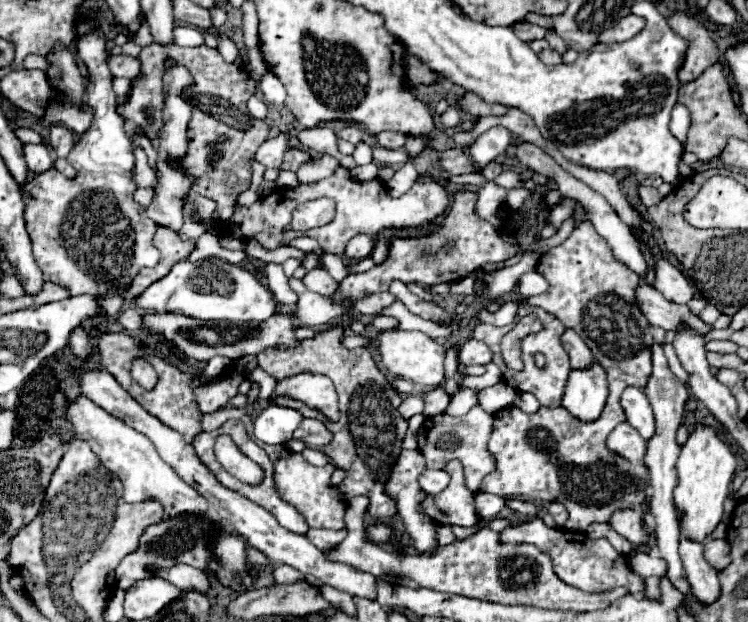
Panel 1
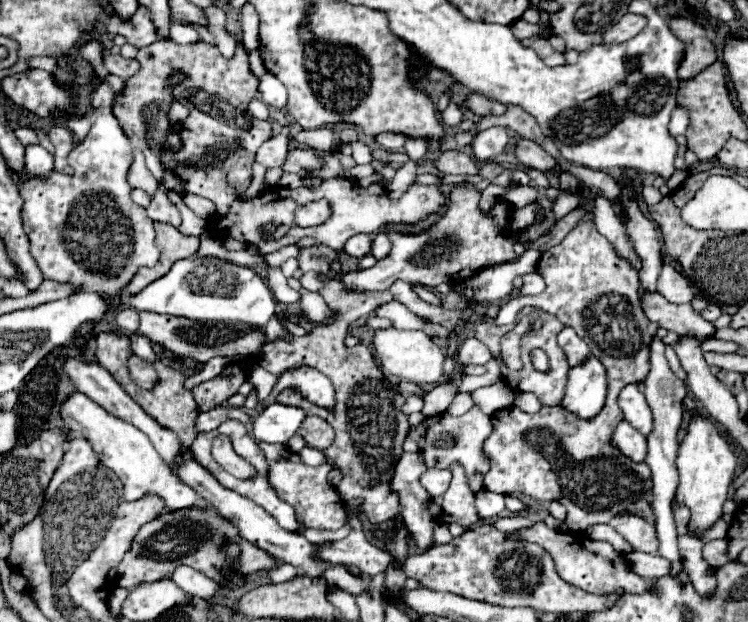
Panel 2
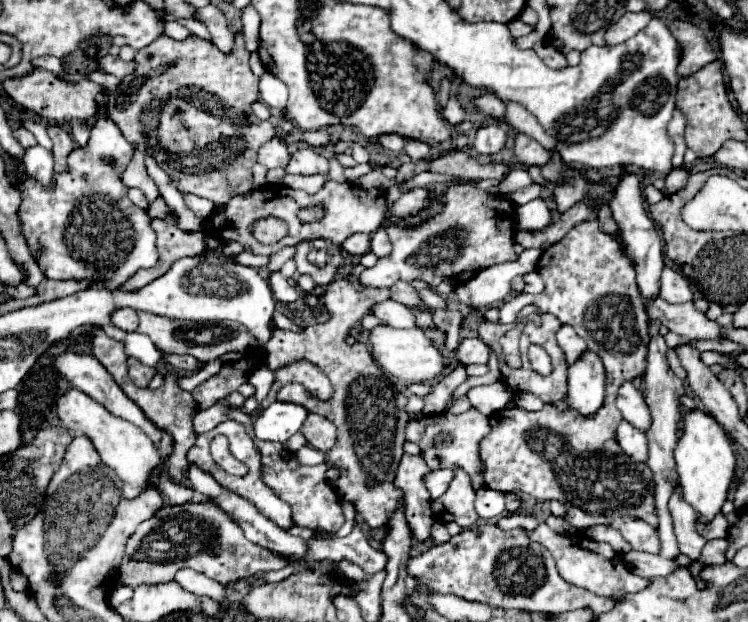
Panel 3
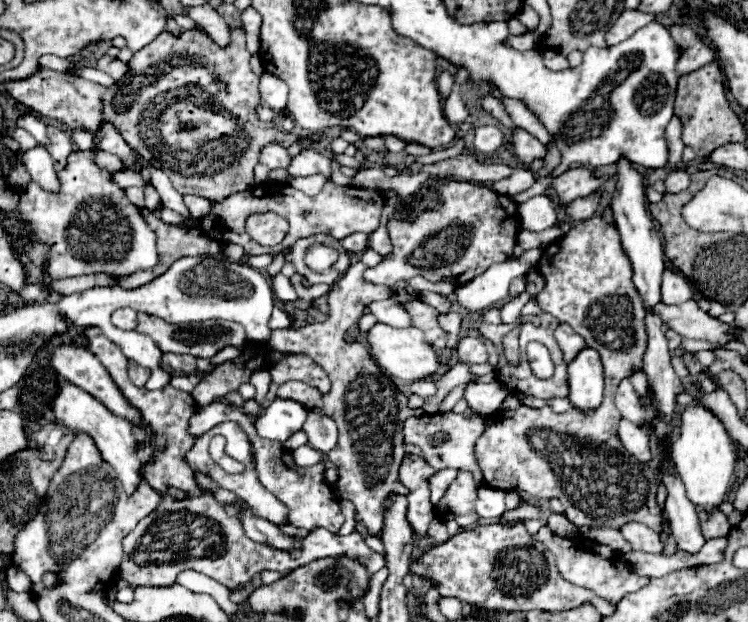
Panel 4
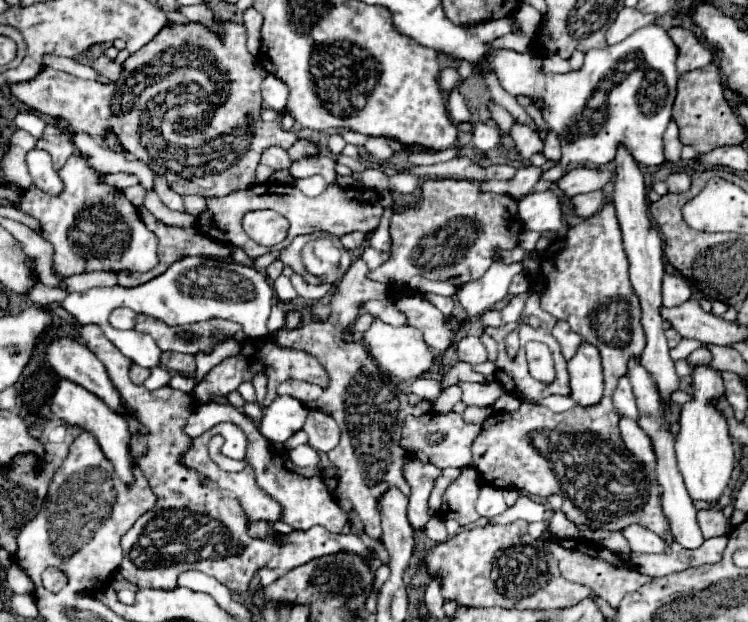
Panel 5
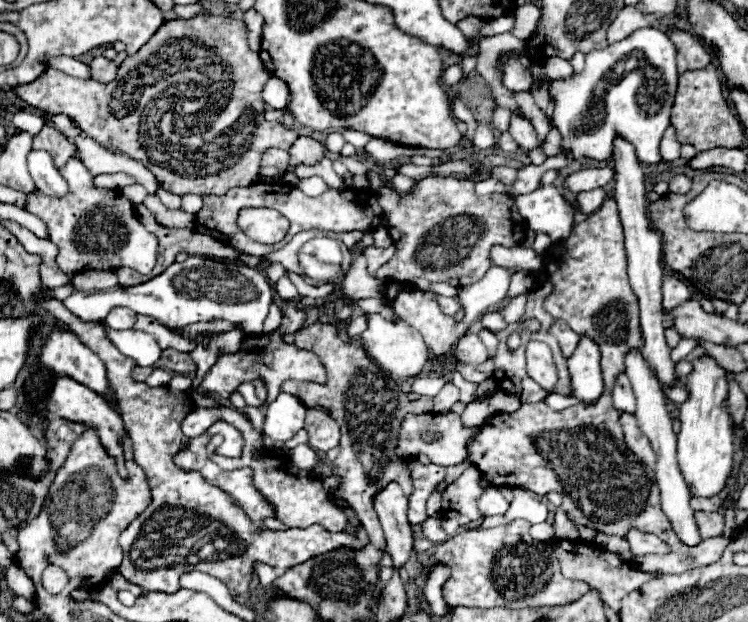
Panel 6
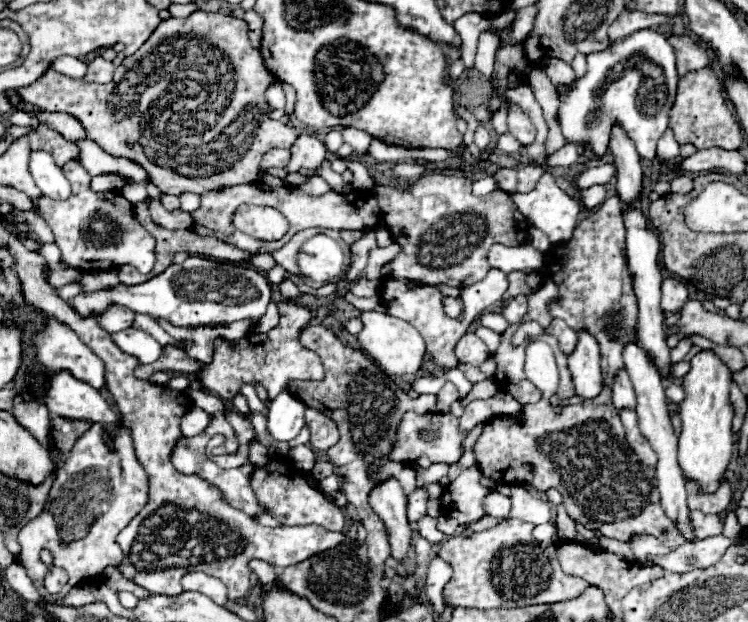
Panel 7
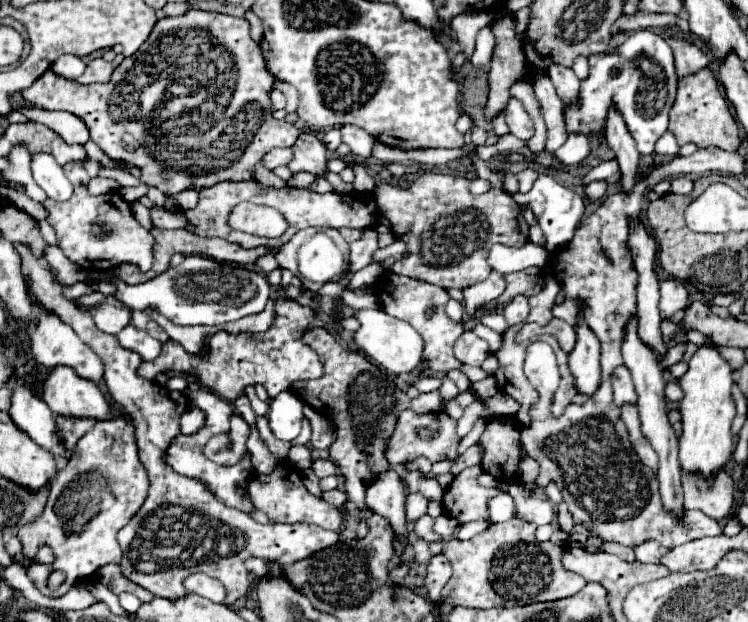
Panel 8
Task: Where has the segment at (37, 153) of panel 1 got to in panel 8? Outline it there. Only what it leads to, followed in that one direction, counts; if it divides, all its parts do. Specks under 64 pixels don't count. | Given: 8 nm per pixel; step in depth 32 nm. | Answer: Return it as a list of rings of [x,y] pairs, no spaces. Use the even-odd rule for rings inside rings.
[[[36,154],[32,158],[32,174],[36,184],[48,194],[48,198],[64,202],[72,196],[72,184],[66,178],[62,166],[50,154]]]

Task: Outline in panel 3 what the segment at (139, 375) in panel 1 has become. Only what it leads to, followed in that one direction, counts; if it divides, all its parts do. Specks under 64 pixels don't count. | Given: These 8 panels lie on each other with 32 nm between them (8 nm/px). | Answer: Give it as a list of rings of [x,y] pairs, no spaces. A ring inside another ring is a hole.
[[[130,360],[130,380],[132,380],[136,386],[146,388],[148,382],[152,380],[152,376],[154,376],[154,370],[152,370],[152,368],[142,366],[142,364],[136,362],[136,360]]]

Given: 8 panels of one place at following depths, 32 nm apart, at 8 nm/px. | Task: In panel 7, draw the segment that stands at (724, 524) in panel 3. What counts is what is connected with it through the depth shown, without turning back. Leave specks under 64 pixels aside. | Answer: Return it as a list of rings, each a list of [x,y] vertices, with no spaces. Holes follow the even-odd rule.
[[[692,510],[690,512],[690,522],[692,522],[692,528],[694,528],[694,536],[696,538],[708,538],[708,536],[718,536],[722,534],[722,528],[724,528],[724,522],[716,516],[708,516],[700,510]]]

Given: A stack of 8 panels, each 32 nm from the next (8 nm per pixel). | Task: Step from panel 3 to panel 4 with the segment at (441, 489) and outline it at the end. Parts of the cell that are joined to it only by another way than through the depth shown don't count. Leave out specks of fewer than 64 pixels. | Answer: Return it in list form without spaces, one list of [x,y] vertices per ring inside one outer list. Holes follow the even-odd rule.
[[[440,470],[432,480],[430,480],[430,492],[432,492],[432,496],[430,496],[430,504],[432,504],[432,508],[440,502],[440,498],[444,496],[444,492],[446,492],[446,488],[454,482],[454,478],[458,476],[458,470]]]

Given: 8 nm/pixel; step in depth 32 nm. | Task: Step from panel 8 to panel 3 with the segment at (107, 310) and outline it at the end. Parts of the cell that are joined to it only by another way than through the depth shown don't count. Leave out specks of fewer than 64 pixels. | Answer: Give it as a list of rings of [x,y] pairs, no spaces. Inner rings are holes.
[[[120,308],[112,314],[112,324],[120,330],[134,332],[138,328],[138,316],[130,316],[130,308]]]

